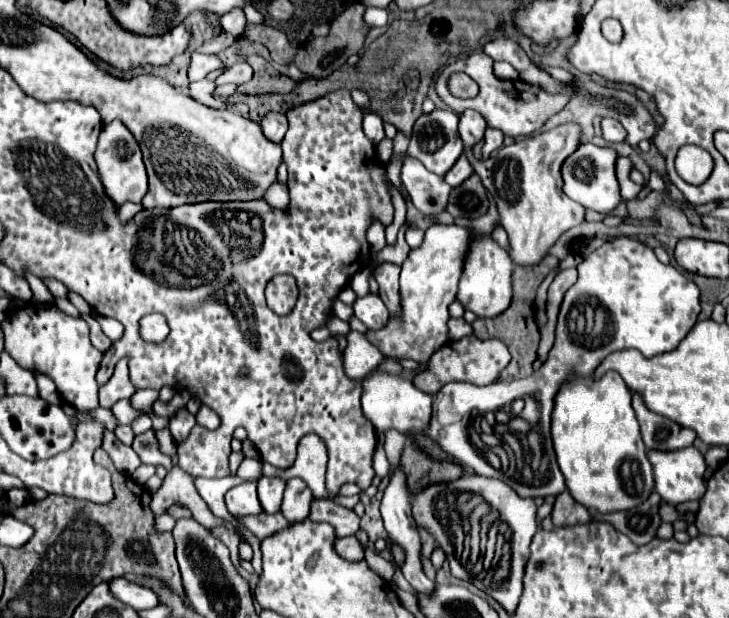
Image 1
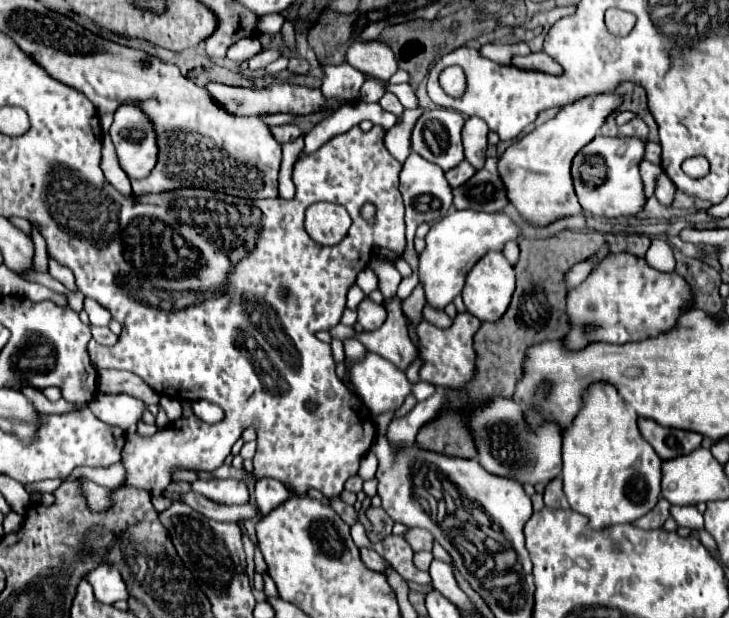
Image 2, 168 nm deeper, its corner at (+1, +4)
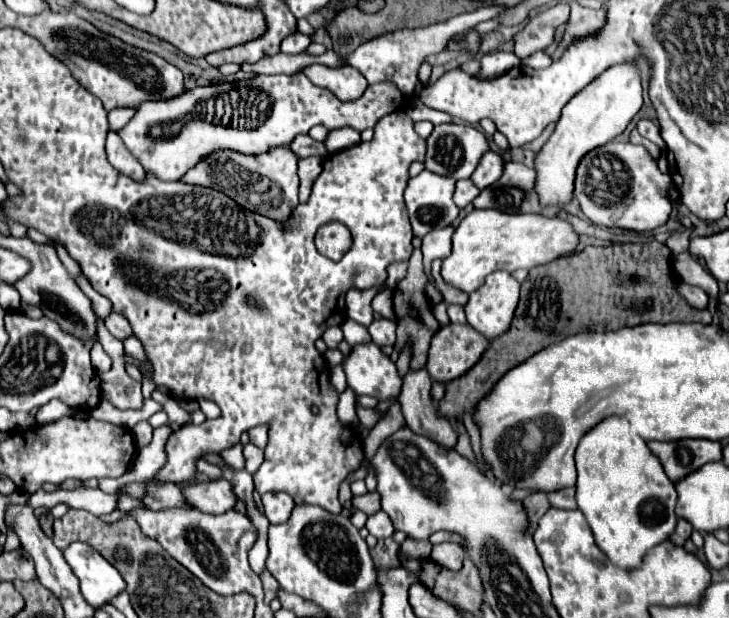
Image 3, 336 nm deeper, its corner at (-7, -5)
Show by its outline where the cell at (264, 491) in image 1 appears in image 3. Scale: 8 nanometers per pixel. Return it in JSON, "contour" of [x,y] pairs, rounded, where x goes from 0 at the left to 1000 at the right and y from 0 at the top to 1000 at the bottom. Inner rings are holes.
{"contour":[[[364,798],[361,801],[361,824],[369,846],[391,846],[402,827],[405,814],[394,798]]]}

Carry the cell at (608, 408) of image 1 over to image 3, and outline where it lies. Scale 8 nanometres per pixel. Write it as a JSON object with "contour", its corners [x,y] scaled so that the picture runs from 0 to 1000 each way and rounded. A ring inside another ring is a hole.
{"contour":[[[833,675],[816,688],[789,730],[791,817],[805,837],[819,885],[852,921],[868,924],[898,882],[915,875],[926,853],[926,785],[915,775],[904,743],[863,691],[857,675]]]}

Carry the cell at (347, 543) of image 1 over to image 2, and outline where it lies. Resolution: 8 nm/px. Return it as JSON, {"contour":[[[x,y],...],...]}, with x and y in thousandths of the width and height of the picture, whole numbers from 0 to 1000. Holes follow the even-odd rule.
{"contour":[[[492,887],[492,896],[495,896],[495,906],[503,919],[509,922],[517,922],[517,926],[528,926],[531,919],[531,909],[512,890],[512,887]]]}

